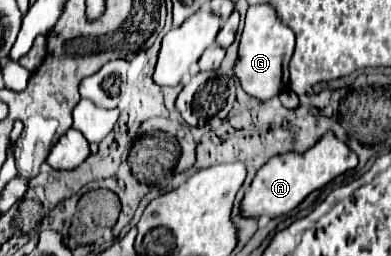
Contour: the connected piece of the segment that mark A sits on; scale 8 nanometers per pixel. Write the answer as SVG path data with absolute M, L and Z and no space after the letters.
M328 131L314 147L310 147L304 153L288 151L284 155L272 157L254 177L250 189L246 191L242 199L242 213L246 217L280 217L284 213L290 213L294 207L298 207L312 191L324 187L334 177L342 175L348 169L354 169L358 165L358 157L344 141L340 141L334 131Z

